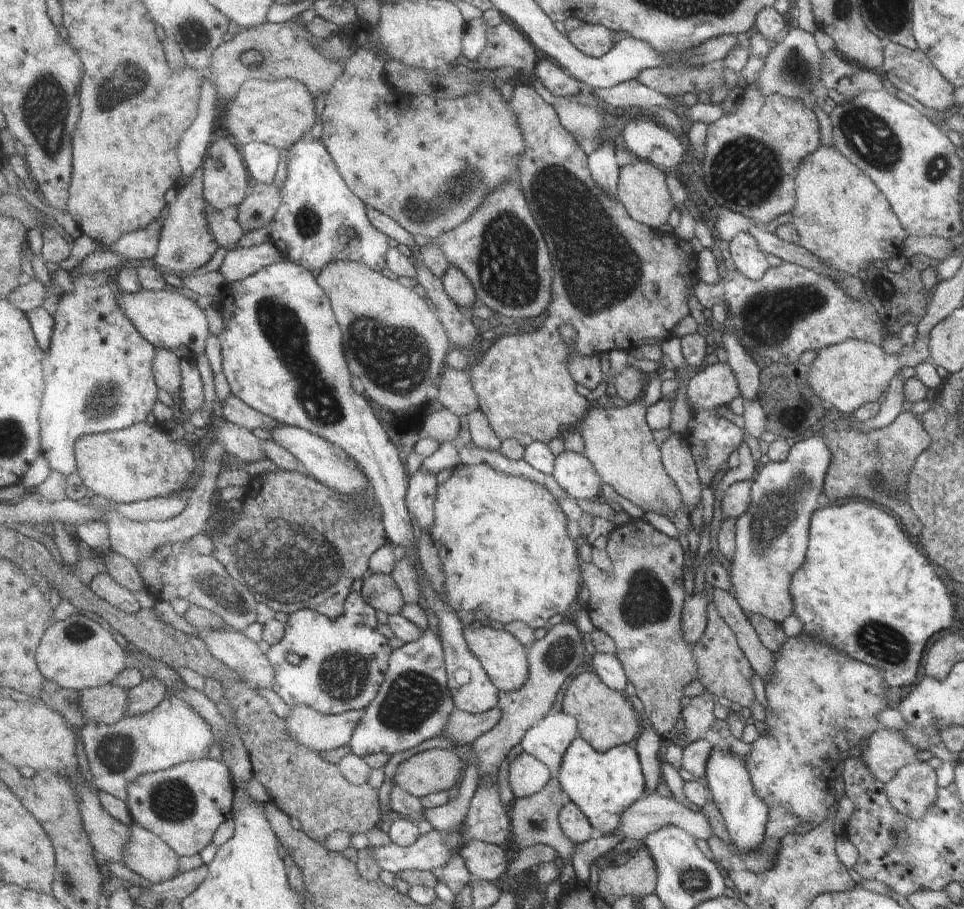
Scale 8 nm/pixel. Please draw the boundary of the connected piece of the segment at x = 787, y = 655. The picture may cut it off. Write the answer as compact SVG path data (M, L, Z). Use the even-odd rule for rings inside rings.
M803 633L787 638L785 644L773 653L773 672L764 682L765 732L751 744L751 752L745 755L753 785L765 805L783 804L806 824L819 825L829 816L830 811L833 813L837 800L843 795L833 788L835 778L839 778L835 772L839 756L849 748L859 747L861 740L866 740L879 730L876 715L887 709L885 692L888 689L877 668L857 662L829 648L827 644L813 642Z

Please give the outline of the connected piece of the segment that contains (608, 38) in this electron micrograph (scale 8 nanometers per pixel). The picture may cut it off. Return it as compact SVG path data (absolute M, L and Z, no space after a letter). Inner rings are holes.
M587 23L567 33L571 44L589 57L603 57L616 46L619 39L603 23Z

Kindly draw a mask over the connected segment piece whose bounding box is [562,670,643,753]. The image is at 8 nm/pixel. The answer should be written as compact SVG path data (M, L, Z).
M594 670L583 672L572 680L566 690L562 710L577 720L580 737L587 740L599 753L607 753L617 746L635 741L637 734L643 730L639 726L635 708L625 700L621 692L609 688Z

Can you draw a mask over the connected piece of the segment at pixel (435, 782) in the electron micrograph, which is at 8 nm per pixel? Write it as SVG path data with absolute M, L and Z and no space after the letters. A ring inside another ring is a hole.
M436 748L415 754L401 762L394 782L416 798L450 790L463 776L463 762L455 749Z

